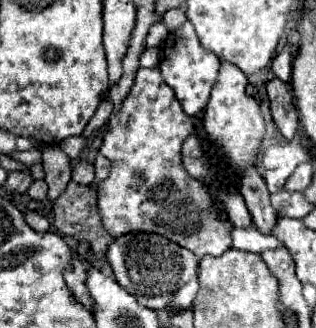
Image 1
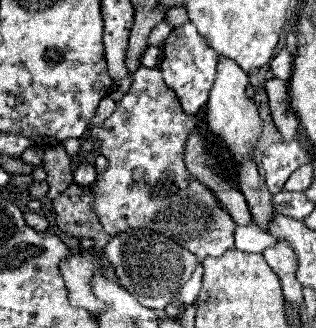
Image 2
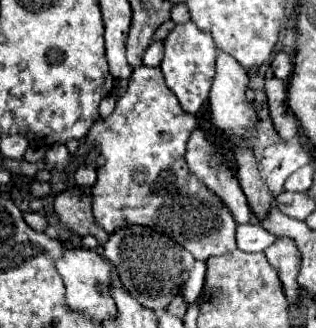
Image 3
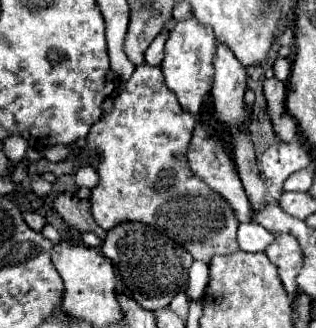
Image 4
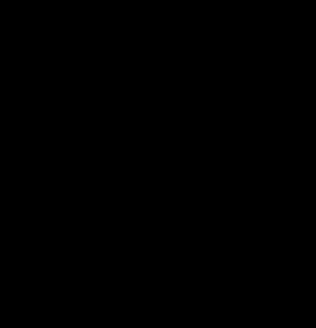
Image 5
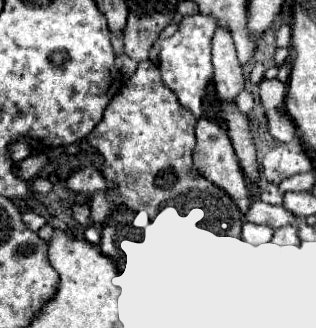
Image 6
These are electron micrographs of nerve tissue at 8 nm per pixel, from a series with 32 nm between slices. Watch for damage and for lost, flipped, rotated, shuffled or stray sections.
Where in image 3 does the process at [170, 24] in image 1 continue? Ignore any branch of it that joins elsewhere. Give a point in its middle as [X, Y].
[180, 14]

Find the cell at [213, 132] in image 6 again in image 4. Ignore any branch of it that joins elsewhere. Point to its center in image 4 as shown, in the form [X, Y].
[207, 158]

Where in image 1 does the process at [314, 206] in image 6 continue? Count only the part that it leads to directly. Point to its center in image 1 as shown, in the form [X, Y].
[290, 205]

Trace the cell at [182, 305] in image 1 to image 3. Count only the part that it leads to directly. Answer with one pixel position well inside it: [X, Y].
[191, 292]

